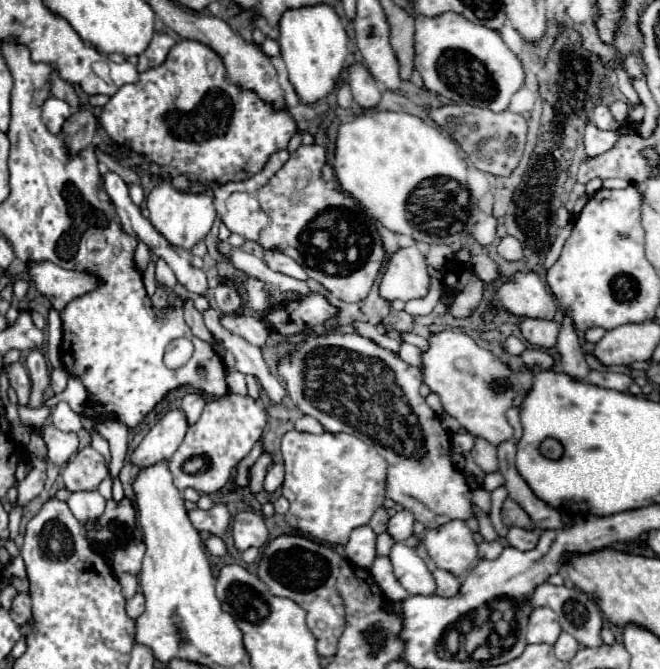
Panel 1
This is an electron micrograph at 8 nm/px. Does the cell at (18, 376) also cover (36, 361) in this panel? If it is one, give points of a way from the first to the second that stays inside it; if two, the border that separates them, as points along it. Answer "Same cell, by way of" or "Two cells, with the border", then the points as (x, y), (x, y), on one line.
Two cells, with the border (24, 363), (27, 368), (27, 371), (29, 372), (29, 377), (31, 378), (32, 383), (32, 391), (29, 406)

